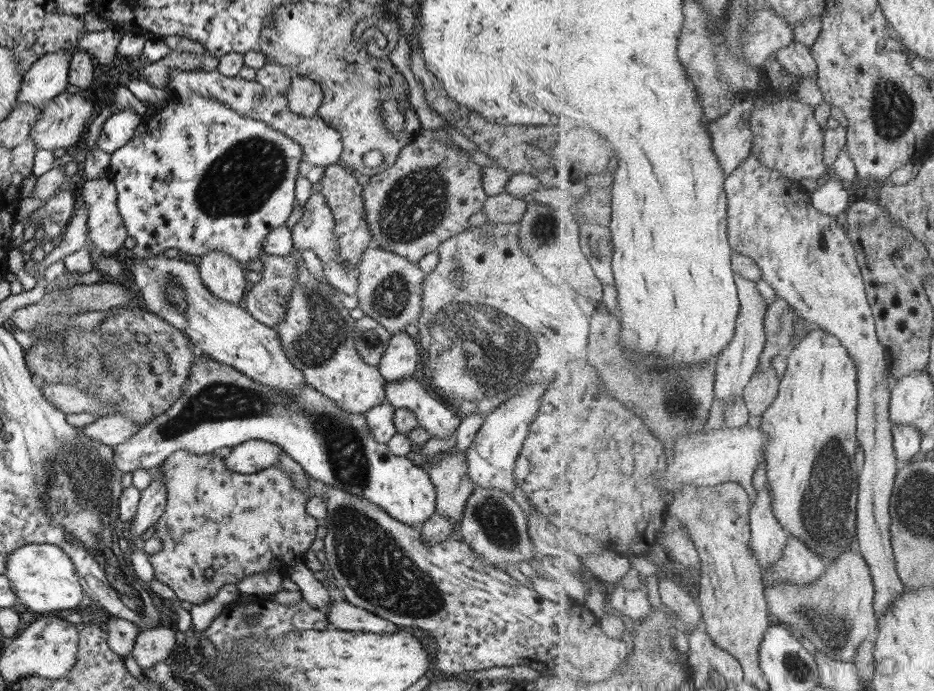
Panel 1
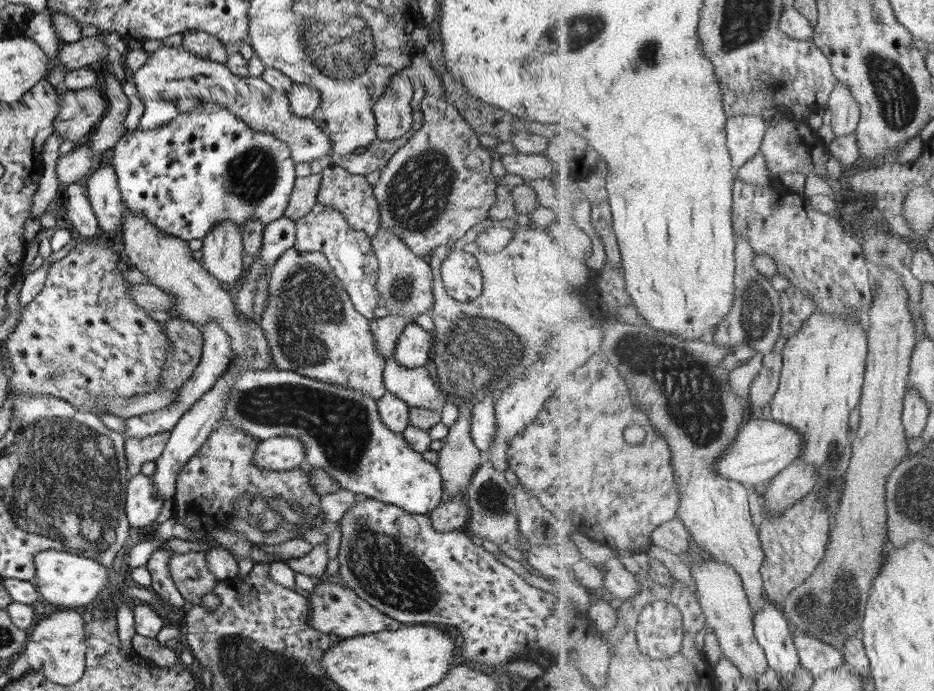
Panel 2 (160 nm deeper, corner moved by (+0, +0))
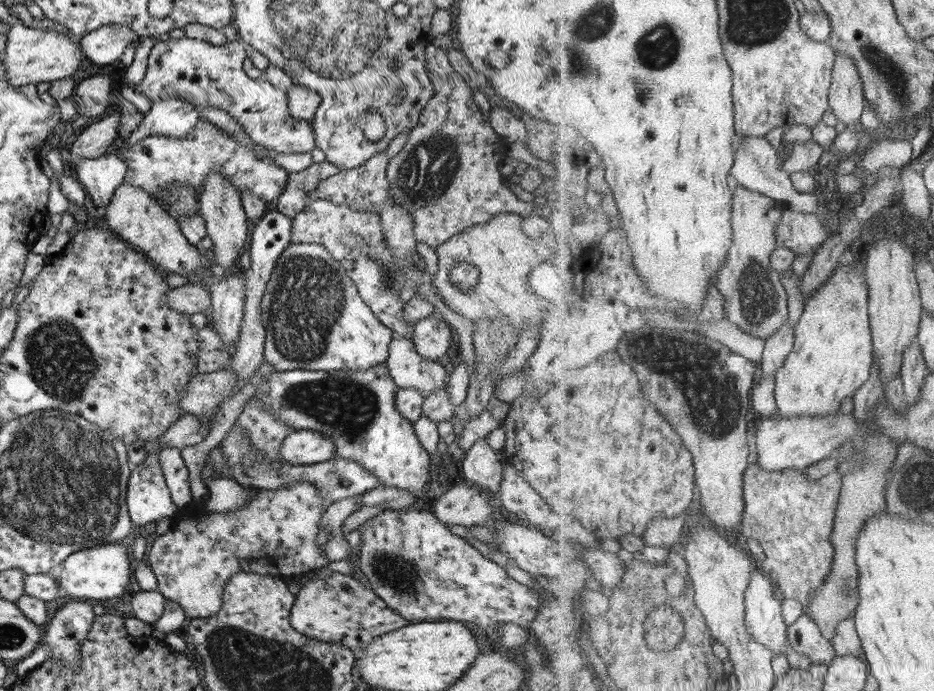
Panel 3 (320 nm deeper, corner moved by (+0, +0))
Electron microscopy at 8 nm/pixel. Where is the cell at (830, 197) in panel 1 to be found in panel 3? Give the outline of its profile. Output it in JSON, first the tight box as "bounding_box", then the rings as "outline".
{"bounding_box":[731,135,819,214],"outline":[[[755,135],[746,136],[736,147],[736,163],[733,165],[731,174],[737,180],[738,185],[747,190],[759,192],[775,201],[785,202],[791,210],[800,214],[815,213],[819,208],[819,196],[815,192],[809,194],[797,192],[789,178],[789,173],[782,169],[783,163],[783,155],[777,153],[767,138]]]}

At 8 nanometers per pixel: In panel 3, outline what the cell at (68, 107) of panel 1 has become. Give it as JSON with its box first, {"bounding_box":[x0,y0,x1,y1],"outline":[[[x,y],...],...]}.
{"bounding_box":[71,73,112,118],"outline":[[[104,73],[91,75],[78,82],[71,95],[78,110],[77,117],[93,118],[105,112],[111,102],[109,93],[112,86],[112,77]]]}

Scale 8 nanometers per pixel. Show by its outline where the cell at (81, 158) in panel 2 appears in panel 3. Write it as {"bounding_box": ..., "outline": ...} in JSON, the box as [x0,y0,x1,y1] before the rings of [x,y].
{"bounding_box":[69,111,120,162],"outline":[[[115,111],[113,114],[93,121],[87,127],[82,128],[69,149],[73,162],[98,157],[105,152],[107,146],[111,146],[112,143],[118,143],[119,123],[120,114],[119,111]]]}

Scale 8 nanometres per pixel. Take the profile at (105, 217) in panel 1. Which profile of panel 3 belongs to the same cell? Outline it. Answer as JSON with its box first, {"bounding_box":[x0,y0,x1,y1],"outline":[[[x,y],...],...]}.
{"bounding_box":[74,154,126,210],"outline":[[[101,154],[81,159],[74,169],[78,183],[89,194],[93,204],[105,210],[113,192],[123,183],[126,162],[117,154]]]}

